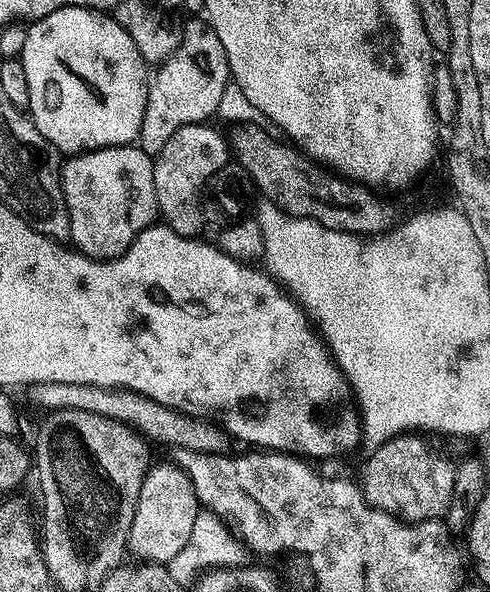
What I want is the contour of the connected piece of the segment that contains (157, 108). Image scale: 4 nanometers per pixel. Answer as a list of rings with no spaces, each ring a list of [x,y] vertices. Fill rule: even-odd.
[[[199,17],[186,20],[179,48],[156,71],[159,72],[156,75],[154,72],[147,89],[145,117],[137,140],[139,148],[152,157],[165,149],[165,141],[169,141],[177,129],[194,123],[207,123],[210,115],[218,112],[222,94],[232,82],[225,45],[221,45],[215,30]]]

